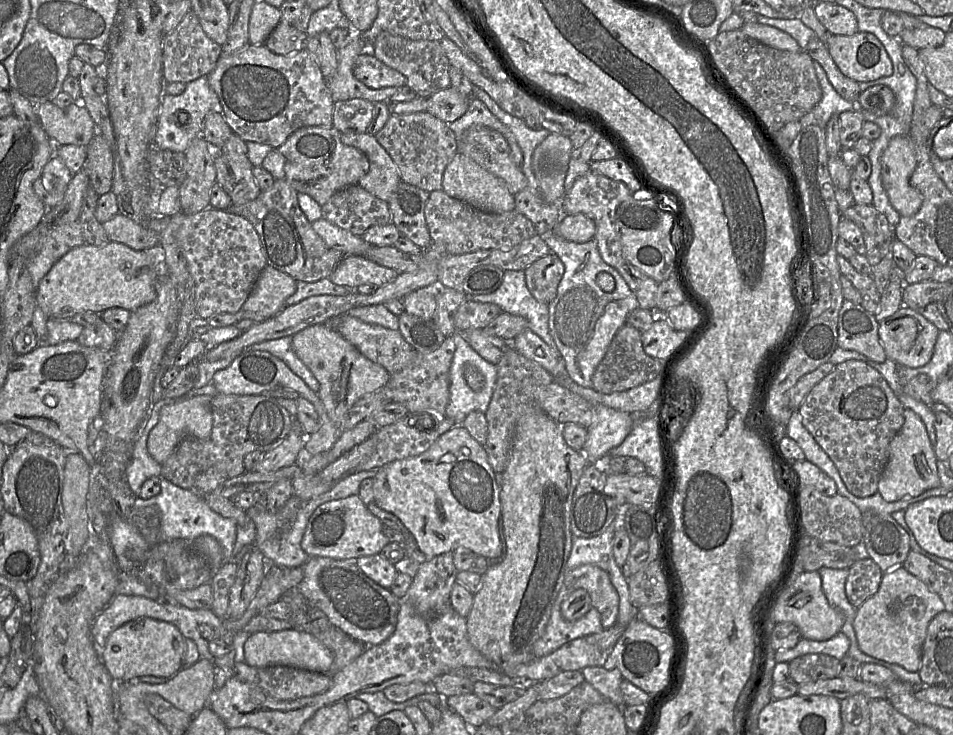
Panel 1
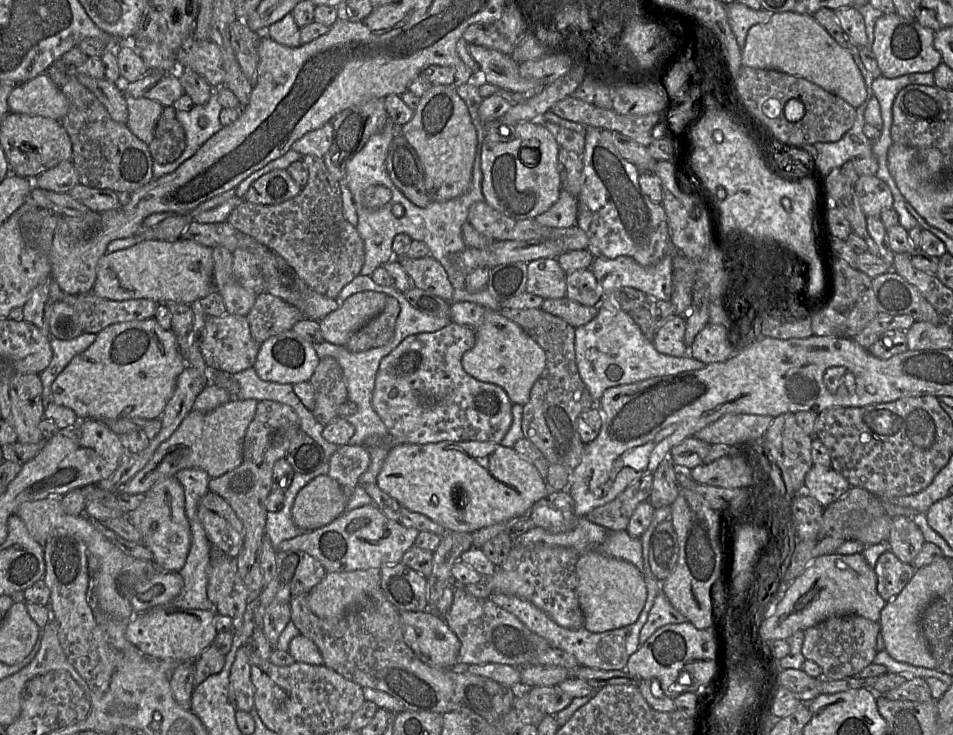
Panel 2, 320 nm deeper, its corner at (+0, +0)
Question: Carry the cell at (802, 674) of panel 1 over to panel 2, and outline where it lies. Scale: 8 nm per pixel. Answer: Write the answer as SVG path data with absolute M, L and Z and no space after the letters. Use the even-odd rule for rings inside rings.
M849 614L829 618L804 631L801 652L806 660L815 662L821 668L821 677L840 680L853 677L865 667L873 664L879 651L884 650L879 622L859 615Z

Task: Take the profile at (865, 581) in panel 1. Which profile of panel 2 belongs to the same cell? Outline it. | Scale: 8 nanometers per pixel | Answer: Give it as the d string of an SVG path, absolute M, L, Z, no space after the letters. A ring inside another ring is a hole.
M890 551L881 554L873 568L877 575L877 592L886 602L895 598L916 572L911 564L901 562Z

